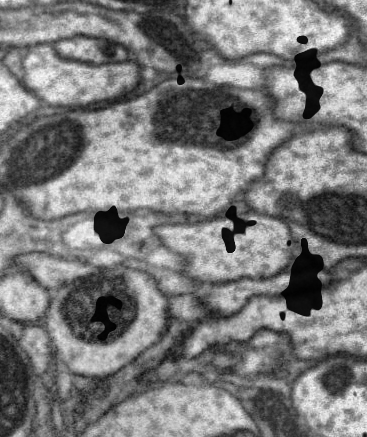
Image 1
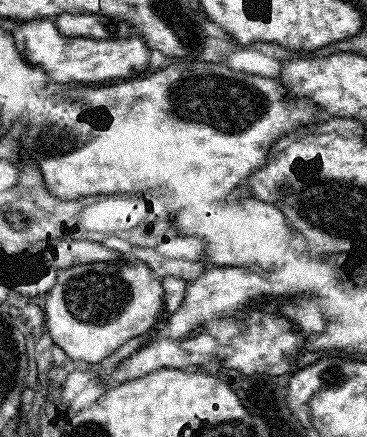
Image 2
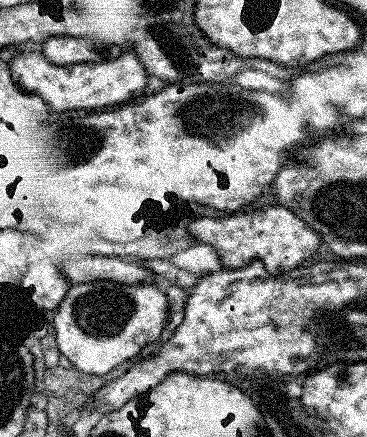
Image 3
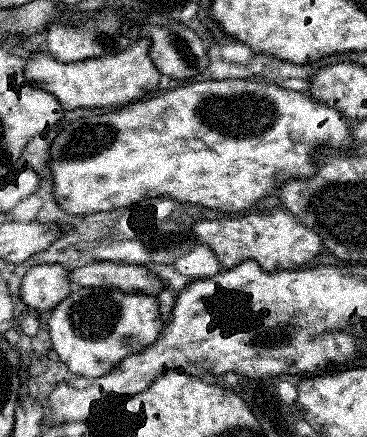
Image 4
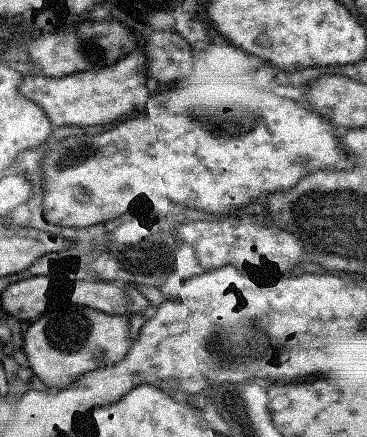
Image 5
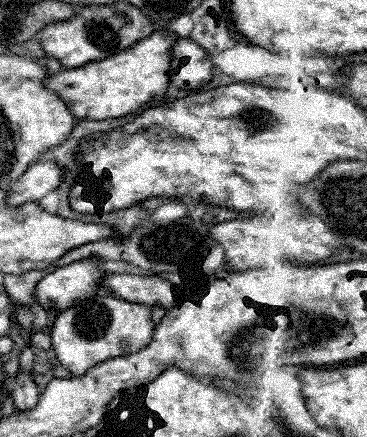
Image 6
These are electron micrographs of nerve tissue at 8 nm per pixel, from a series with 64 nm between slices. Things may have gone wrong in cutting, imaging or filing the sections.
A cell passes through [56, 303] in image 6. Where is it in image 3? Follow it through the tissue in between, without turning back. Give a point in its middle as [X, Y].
[44, 288]

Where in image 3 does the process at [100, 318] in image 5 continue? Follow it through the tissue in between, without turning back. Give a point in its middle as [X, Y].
[100, 325]

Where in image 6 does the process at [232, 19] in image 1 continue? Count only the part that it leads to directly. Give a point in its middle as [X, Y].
[321, 10]

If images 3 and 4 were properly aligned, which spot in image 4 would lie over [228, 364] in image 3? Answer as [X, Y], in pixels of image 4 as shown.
[221, 367]

